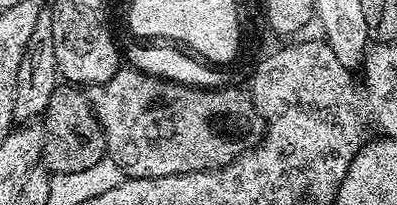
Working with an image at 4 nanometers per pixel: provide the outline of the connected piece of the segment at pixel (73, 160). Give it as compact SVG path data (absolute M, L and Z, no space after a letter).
M59 84L52 92L52 100L48 100L44 115L44 129L46 139L41 165L49 170L51 175L84 172L84 168L92 168L92 164L100 164L100 160L107 157L106 137L102 126L94 115L89 97L77 85Z

